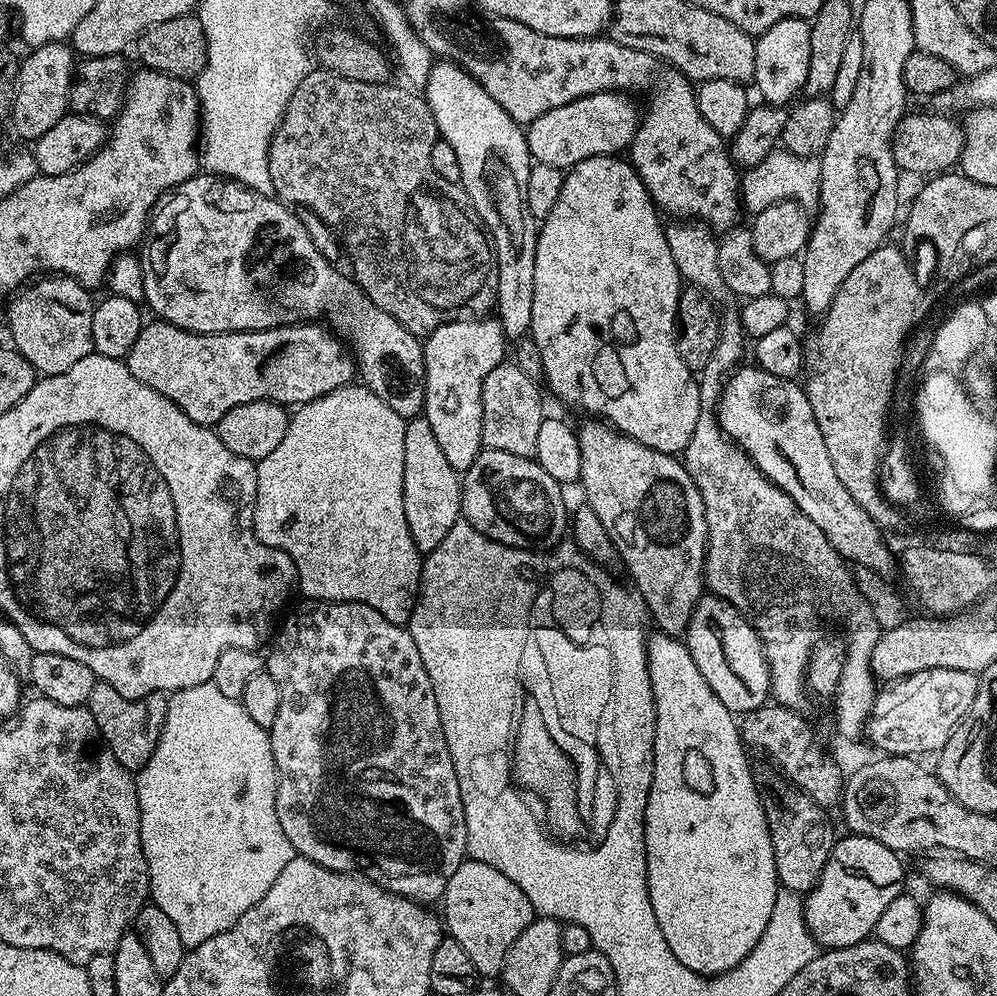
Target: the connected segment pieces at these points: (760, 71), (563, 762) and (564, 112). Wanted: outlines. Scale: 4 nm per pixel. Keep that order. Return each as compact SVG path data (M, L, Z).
M791 16L782 18L782 22L774 22L774 26L770 26L770 30L755 37L754 74L751 83L756 84L761 98L764 99L761 101L765 105L791 105L804 92L806 74L810 74L811 29L812 25L808 20Z
M525 707L520 717L514 733L513 752L510 758L512 772L519 787L529 788L534 795L544 799L544 812L548 815L549 824L547 827L560 838L572 838L568 836L578 835L580 816L574 804L574 794L566 784L569 778L570 780L572 778L571 761L551 737L545 717L536 711L535 707Z
M599 92L590 94L586 98L578 98L574 102L566 102L566 106L558 106L554 110L546 110L532 123L527 125L528 152L537 164L554 166L565 170L573 168L578 162L586 162L586 158L595 156L614 156L624 151L631 145L636 128L640 125L641 109L636 109L636 104L631 95L623 92Z

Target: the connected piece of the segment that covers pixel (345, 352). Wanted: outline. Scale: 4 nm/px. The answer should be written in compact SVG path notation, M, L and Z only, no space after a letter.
M153 319L145 323L134 346L130 346L126 363L138 382L146 382L170 398L194 422L214 426L226 410L234 410L242 402L269 400L299 406L353 383L358 369L351 351L339 335L320 326L297 322L261 332L198 334Z

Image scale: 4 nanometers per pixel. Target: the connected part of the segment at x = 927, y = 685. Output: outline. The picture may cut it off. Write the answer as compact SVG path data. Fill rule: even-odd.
M922 670L918 674L910 674L903 676L901 680L893 680L885 683L883 687L876 693L876 701L872 707L872 712L868 715L868 723L866 725L866 740L869 740L874 747L877 748L877 753L887 754L890 756L910 756L913 758L923 757L923 752L939 753L940 749L946 746L946 742L950 738L950 734L958 725L964 721L964 715L970 710L970 706L974 702L974 698L978 694L978 686L980 685L977 673L967 672L966 670Z

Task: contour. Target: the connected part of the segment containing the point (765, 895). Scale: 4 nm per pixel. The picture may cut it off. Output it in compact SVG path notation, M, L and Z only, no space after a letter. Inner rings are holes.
M659 630L648 636L648 669L650 670L650 690L654 690L654 706L656 707L656 733L654 734L654 782L650 782L650 798L646 802L646 826L644 841L646 842L646 878L650 906L654 906L654 918L658 918L658 927L662 929L662 938L666 938L666 946L674 950L674 958L682 962L699 976L720 976L742 962L754 950L758 938L766 930L770 918L774 914L774 898L778 881L774 866L774 846L770 842L770 830L766 822L764 807L760 801L760 790L757 777L752 777L752 768L748 765L749 749L740 737L740 726L737 717L722 706L722 701L714 690L710 690L710 682L702 678L702 670L694 662L687 643L683 639L668 636Z

